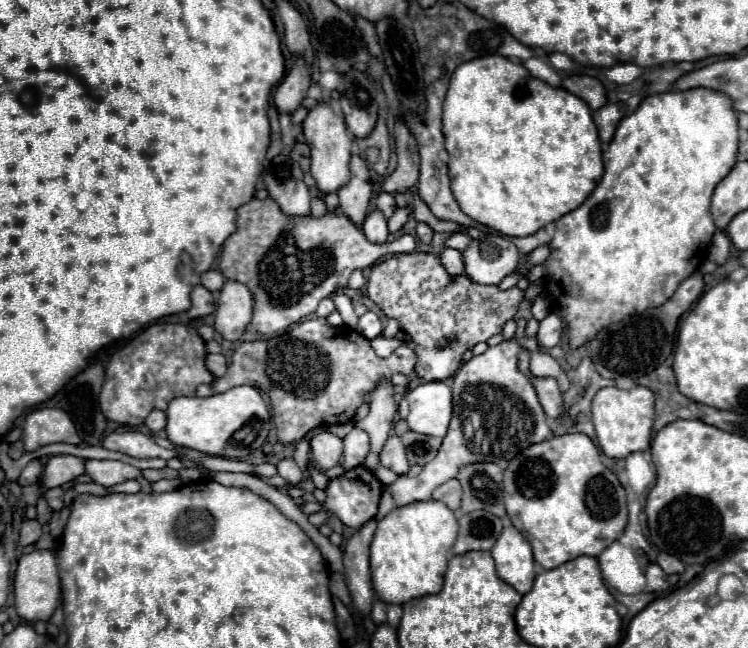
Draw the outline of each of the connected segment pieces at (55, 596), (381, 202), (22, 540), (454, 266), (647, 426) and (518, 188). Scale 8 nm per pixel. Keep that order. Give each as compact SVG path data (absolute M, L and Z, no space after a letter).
M35 549L27 555L21 555L19 567L15 571L13 593L15 593L15 611L23 621L27 623L49 621L49 617L59 605L59 575L57 575L53 551Z
M379 193L377 199L375 199L375 207L379 211L383 211L385 219L389 219L393 215L393 211L395 211L395 197L391 193Z
M25 519L23 527L21 527L21 535L19 535L19 545L23 545L23 547L33 545L39 537L41 537L41 525L37 521Z
M445 249L441 253L441 265L449 275L461 275L463 273L463 261L461 261L461 251L457 249Z
M619 387L599 389L593 397L593 425L597 431L597 441L603 453L611 459L625 459L635 451L647 451L653 433L653 391L647 387L633 387L629 391Z
M485 55L479 59L471 59L467 63L461 63L455 69L449 89L447 89L447 95L445 95L445 103L443 103L443 135L445 135L445 149L449 153L451 191L453 191L453 197L457 199L461 211L465 211L477 223L483 223L509 237L533 235L539 229L543 229L545 225L557 221L561 215L567 215L569 211L577 209L591 195L591 191L597 187L597 183L601 181L601 175L603 175L601 143L597 137L597 127L593 123L589 105L583 99L579 99L577 95L573 95L561 87L557 89L557 87L551 87L551 85L531 77L529 71L521 63L511 63L509 59L505 59L501 55Z

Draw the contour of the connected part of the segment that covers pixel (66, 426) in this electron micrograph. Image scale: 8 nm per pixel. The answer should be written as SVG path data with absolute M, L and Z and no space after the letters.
M35 409L23 425L25 451L37 451L51 443L81 443L73 421L61 409Z

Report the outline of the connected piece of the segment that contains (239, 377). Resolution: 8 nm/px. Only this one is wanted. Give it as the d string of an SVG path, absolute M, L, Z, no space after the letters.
M307 319L273 339L241 343L231 357L225 377L215 379L211 385L201 385L197 397L225 393L239 385L259 387L271 399L279 441L297 443L315 427L351 421L379 379L393 373L409 375L415 363L417 355L407 345L401 345L391 357L381 359L369 339L359 331L351 327L329 327L327 319Z

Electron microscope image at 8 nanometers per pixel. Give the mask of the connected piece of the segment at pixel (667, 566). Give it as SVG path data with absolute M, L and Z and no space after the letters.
M659 553L657 563L659 563L667 573L683 573L683 571L685 571L685 565L683 565L677 557L673 557L673 555L669 555L669 553Z

